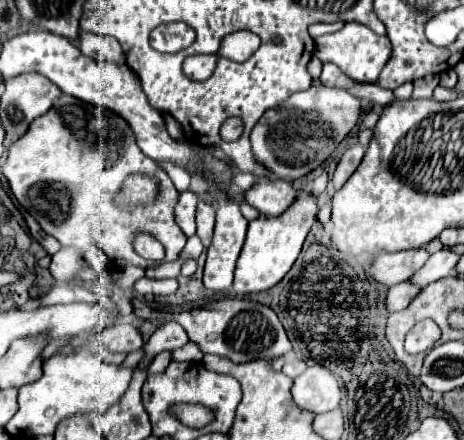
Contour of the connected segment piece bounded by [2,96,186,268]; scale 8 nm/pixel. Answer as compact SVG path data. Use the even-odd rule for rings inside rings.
M60 96L46 114L30 124L30 130L26 130L22 138L12 142L2 172L16 200L26 206L42 230L62 246L74 246L82 252L98 246L110 264L148 268L152 262L140 258L132 248L134 232L142 230L164 244L166 258L162 262L180 258L186 236L174 220L178 192L170 176L142 154L130 126L110 110L100 110L72 96ZM130 174L146 174L158 180L158 200L154 204L144 208L114 206L114 198ZM50 184L54 184L54 188L50 188Z

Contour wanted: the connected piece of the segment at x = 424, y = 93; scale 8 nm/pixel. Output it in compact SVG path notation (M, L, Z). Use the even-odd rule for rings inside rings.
M428 75L414 82L412 98L432 98L432 90L439 85L439 75Z

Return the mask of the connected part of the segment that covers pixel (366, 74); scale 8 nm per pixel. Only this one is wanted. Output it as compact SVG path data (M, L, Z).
M348 22L342 30L326 34L316 42L318 42L318 58L322 62L336 64L348 78L356 82L376 82L378 74L382 72L382 66L390 60L390 50L392 50L388 36L378 36L370 28L358 22Z

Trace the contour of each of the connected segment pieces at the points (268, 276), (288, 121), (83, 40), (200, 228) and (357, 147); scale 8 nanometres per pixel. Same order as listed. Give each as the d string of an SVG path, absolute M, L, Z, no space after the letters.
M298 190L298 194L302 196L298 196L284 214L276 218L260 214L256 220L248 224L248 236L240 252L236 274L234 274L234 292L238 296L246 296L250 292L260 292L276 286L298 258L302 244L318 214L318 204L316 204L318 196L312 196L306 190Z
M314 80L308 92L306 106L276 106L266 110L250 132L250 146L254 160L276 178L296 180L318 168L344 140L344 136L356 126L360 118L360 100L342 88L326 88Z
M82 32L76 46L80 48L82 54L86 54L88 58L94 58L96 62L124 62L122 48L112 36Z
M202 200L198 202L198 210L196 210L196 234L200 236L202 244L208 248L214 234L214 206Z
M354 144L352 148L348 148L348 150L342 154L342 158L340 158L338 166L336 166L336 172L334 172L334 176L332 176L332 182L334 182L334 188L336 188L336 190L342 188L344 182L354 174L356 166L358 166L358 164L362 162L362 158L364 158L364 152L366 152L366 148L364 148L362 144Z

